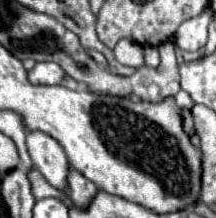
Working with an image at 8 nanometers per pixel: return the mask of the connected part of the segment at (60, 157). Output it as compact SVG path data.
M27 132L27 150L41 176L57 190L69 192L69 160L61 144L43 132Z

